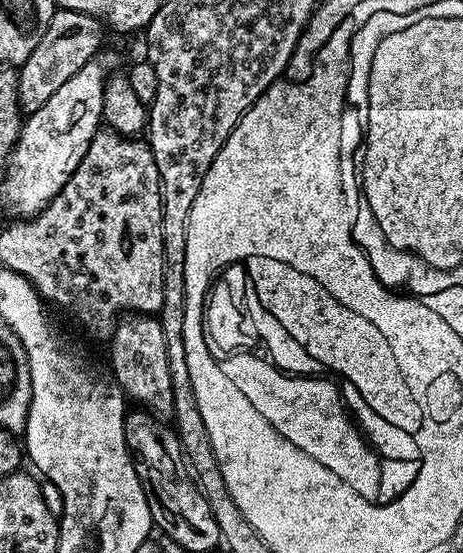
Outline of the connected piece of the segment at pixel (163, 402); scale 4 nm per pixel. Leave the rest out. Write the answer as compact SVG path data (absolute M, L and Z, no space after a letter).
M128 314L117 323L110 337L112 344L112 377L120 383L125 397L133 405L157 418L171 417L174 389L170 386L170 365L166 358L166 338L159 319L152 314Z

